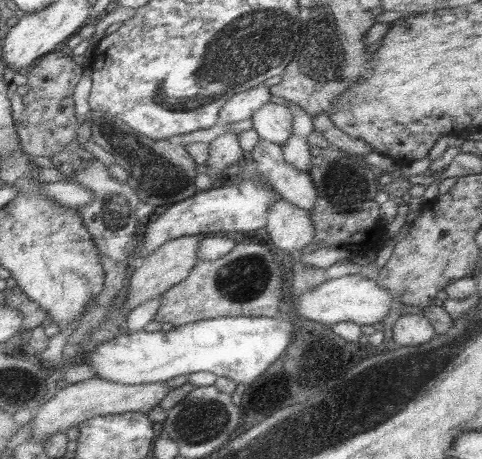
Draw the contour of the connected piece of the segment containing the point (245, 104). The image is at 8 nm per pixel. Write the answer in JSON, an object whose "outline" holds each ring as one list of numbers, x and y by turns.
{"outline":[[268,84,257,85,228,98,228,101,224,103,219,111,220,123,231,124,250,119,256,111,269,101,271,92]]}

